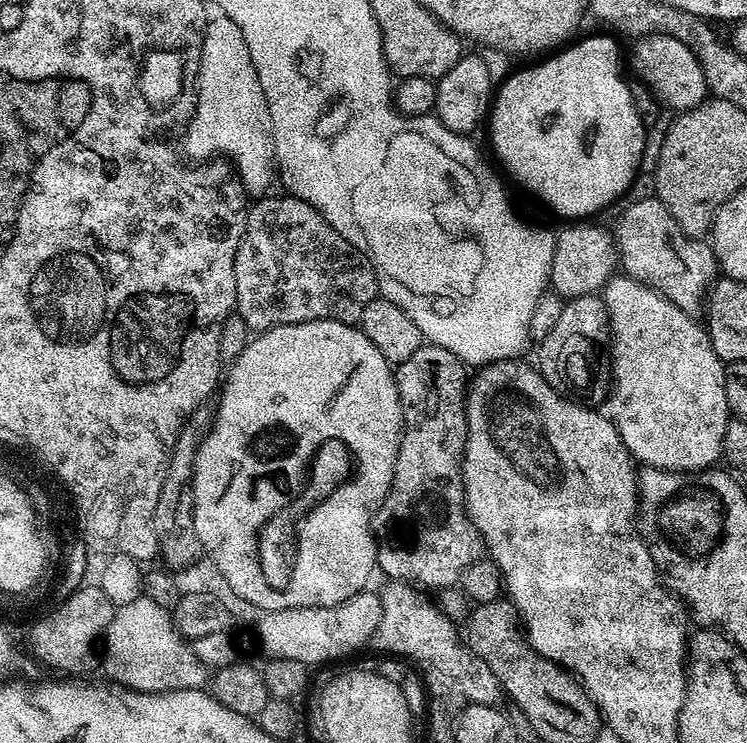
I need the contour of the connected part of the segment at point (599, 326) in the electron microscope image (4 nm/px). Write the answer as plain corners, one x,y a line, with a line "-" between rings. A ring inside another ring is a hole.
599,295
577,296
565,303
562,315
546,338
539,341
538,371
555,392
577,402
603,401
610,387
610,333
608,314

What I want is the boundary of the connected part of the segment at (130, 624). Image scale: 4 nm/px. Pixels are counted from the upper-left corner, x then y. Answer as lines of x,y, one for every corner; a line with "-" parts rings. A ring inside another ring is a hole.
141,594
134,602
115,609
102,641
102,668
113,685
132,692
173,692
203,689
202,665
193,645
181,636
173,613

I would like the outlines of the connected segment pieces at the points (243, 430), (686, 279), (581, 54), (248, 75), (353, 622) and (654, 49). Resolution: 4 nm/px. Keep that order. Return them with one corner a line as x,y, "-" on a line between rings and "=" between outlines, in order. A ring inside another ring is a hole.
311,320
310,322
298,322
297,324
283,324
268,328
265,332
253,335
249,339
246,350
237,360
231,361
226,379
222,384
220,396
220,410
216,426
211,427
210,433
201,441
201,447
196,456
196,469
192,480
192,508
194,512
194,530
198,530
201,549
214,562
217,563
222,578
231,586
234,592
253,603
258,609
262,606
262,594
264,594
264,576
256,572
256,560
252,560
252,532
256,532
256,524
268,516
268,512
276,512
284,500
288,500
288,492
292,492
292,484
296,484
296,476
300,476
300,460
312,452
312,444
316,440
324,440
324,436
344,436
344,440
376,440
380,444
380,480
384,484
392,484
392,468
396,464
396,455
400,449
400,434
402,421
400,418
400,399
396,389
396,377
393,365
378,354
378,346
366,338
359,327
351,324
343,324
337,320
=
633,199
631,203
616,220
614,243
619,267
638,282
660,292
683,312
695,313
696,307
705,303
708,290
718,276
711,243
687,236
661,200
=
588,36
585,40
578,41
577,44
569,43
567,46
561,47
555,54
544,58
549,58
549,60
544,60
541,64
532,64
529,68
518,69
513,76
505,78
501,88
499,85
495,89
494,103
490,109
492,148
496,151
497,158
504,163
505,170
526,191
533,192
546,207
553,208
560,216
572,216
568,218
592,218
595,212
600,212
607,204
614,203
627,188
629,191
633,187
637,173
640,172
646,125
640,119
636,105
632,102
632,90
629,81
624,81
624,68
620,65
620,48
611,40
613,37
608,36
=
216,14
209,19
200,46
200,69
196,75
196,109
183,133
184,152
192,162
212,162
223,158
230,162
244,191
249,197
260,198
269,191
277,175
276,151
274,150
274,126
270,118
270,106
266,106
266,94
262,94
262,82
258,82
258,70
250,59
250,50
242,30
234,26
230,18
=
365,590
333,608
287,608
265,612
259,617
260,644
269,657
290,658
309,666
340,660
356,652
380,631
380,596
=
649,36
632,60
636,63
636,72
641,81
644,81
653,92
661,105
667,106
673,113
689,112
709,99
710,89
706,74
694,50
686,46
686,42
678,42
678,38
669,36

